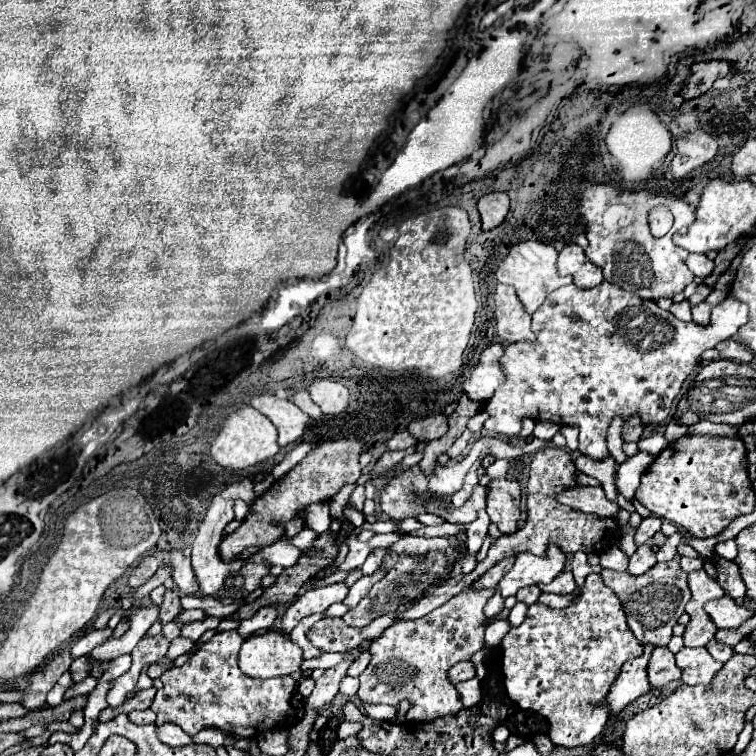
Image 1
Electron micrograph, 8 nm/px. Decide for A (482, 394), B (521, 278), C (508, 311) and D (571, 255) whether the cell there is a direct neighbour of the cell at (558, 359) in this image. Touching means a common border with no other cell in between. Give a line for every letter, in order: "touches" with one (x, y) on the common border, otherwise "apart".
A: touches (503, 373)
B: touches (548, 295)
C: touches (525, 339)
D: touches (586, 288)

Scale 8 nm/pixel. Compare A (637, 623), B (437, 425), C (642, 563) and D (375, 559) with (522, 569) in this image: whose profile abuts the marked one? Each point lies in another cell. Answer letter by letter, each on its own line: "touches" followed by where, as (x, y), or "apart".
A: apart
B: apart
C: apart
D: apart

